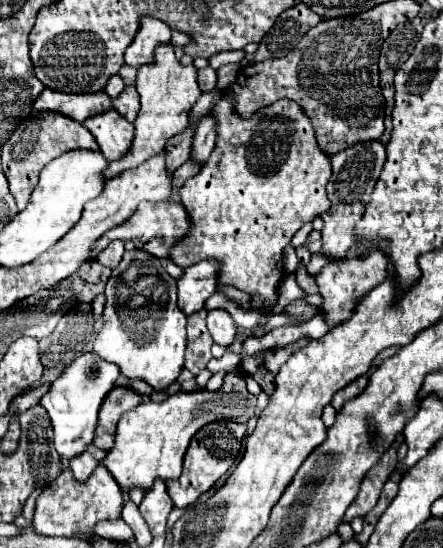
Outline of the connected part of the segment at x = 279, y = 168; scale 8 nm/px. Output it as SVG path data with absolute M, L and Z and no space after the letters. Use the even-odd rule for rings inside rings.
M236 62L218 70L218 88L224 90L224 96L212 110L218 120L216 146L202 170L180 188L192 230L170 250L170 258L180 268L206 258L220 260L220 282L248 292L252 296L250 306L258 308L278 302L278 284L284 276L282 250L296 230L330 208L326 184L332 166L330 156L316 142L310 118L296 102L282 98L250 118L242 118L234 110L234 96L228 86L238 68Z

